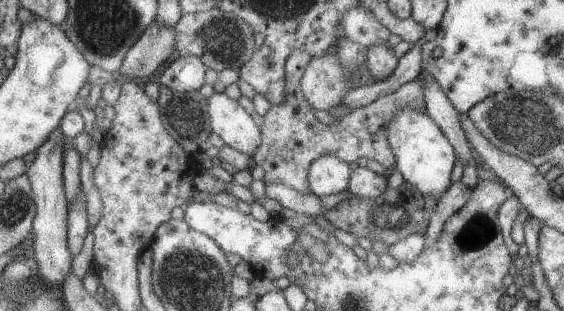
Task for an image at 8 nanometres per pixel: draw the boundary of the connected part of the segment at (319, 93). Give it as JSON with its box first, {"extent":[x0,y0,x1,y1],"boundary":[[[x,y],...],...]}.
{"extent":[300,53,356,111],"boundary":[[[334,53],[310,58],[300,79],[300,87],[308,105],[322,111],[330,111],[340,103],[344,93],[356,88],[348,71],[340,67]]]}

